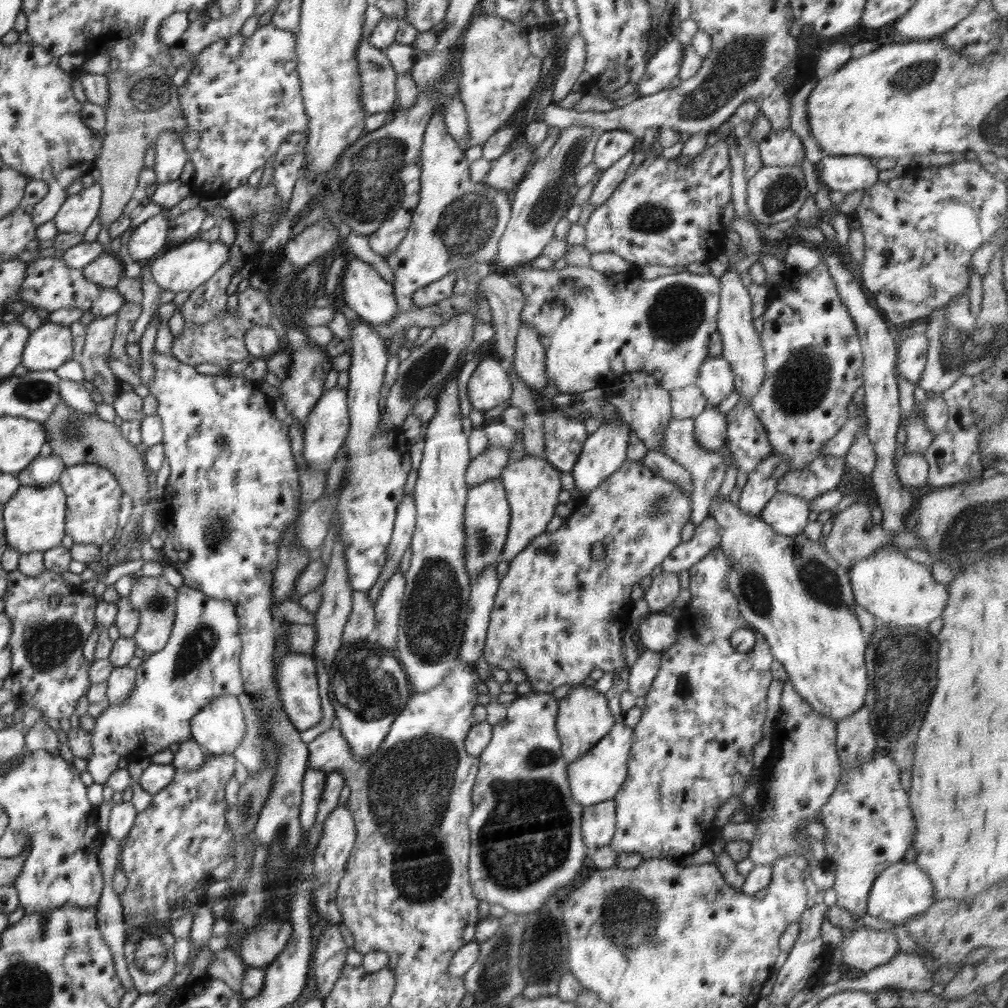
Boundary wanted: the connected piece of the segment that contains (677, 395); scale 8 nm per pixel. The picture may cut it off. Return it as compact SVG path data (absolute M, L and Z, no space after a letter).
M695 383L670 390L669 393L671 414L674 418L695 419L709 404Z

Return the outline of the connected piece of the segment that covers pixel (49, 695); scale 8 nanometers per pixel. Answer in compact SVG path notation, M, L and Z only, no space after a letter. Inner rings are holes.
M18 569L9 574L9 586L4 598L6 616L13 621L9 640L12 667L10 677L20 682L18 695L28 707L40 710L45 718L70 718L76 698L87 694L88 662L82 656L82 646L94 630L96 600L82 594L79 588L66 586L60 573L44 571L38 576L26 576ZM82 670L80 680L74 676Z

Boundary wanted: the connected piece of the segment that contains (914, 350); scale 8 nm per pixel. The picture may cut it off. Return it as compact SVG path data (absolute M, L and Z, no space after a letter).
M912 333L898 339L896 372L913 386L921 379L929 352L929 342L924 334Z

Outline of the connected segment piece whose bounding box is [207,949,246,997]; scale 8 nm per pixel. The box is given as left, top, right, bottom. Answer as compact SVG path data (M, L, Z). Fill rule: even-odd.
M224 949L214 952L207 971L207 978L224 981L240 997L245 968L235 950Z

